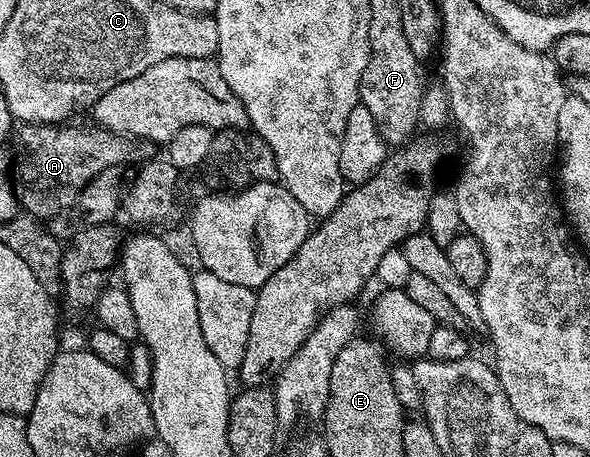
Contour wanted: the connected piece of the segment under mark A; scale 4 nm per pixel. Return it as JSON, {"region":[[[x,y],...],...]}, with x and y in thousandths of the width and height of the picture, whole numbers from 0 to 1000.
{"region":[[[39,271],[31,278],[32,311],[46,335],[46,348],[32,363],[32,389],[29,381],[29,442],[37,457],[39,451],[46,457],[41,462],[56,479],[85,481],[114,462],[132,438],[134,422],[178,370],[193,363],[215,368],[220,354],[241,359],[264,344],[264,313],[241,311],[236,302],[217,302],[212,293],[190,293],[186,284],[173,280],[132,284],[120,274],[127,271],[90,276]]]}

